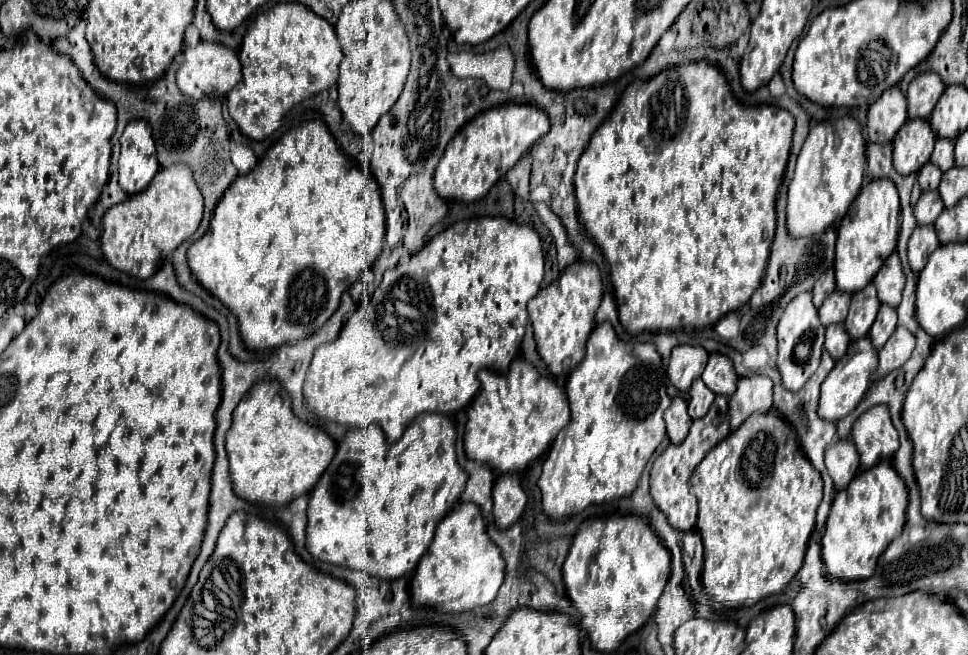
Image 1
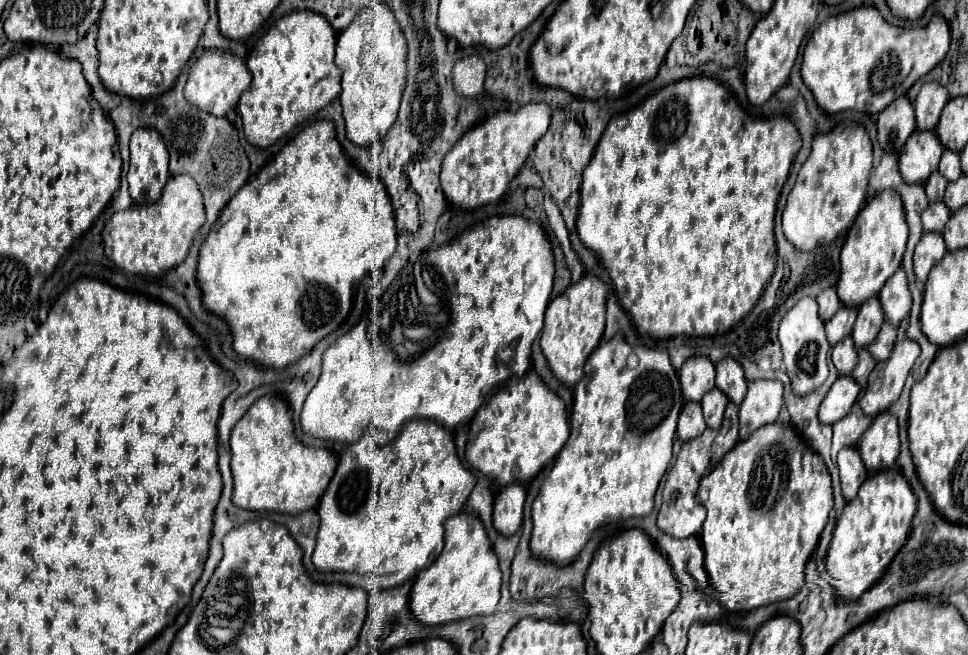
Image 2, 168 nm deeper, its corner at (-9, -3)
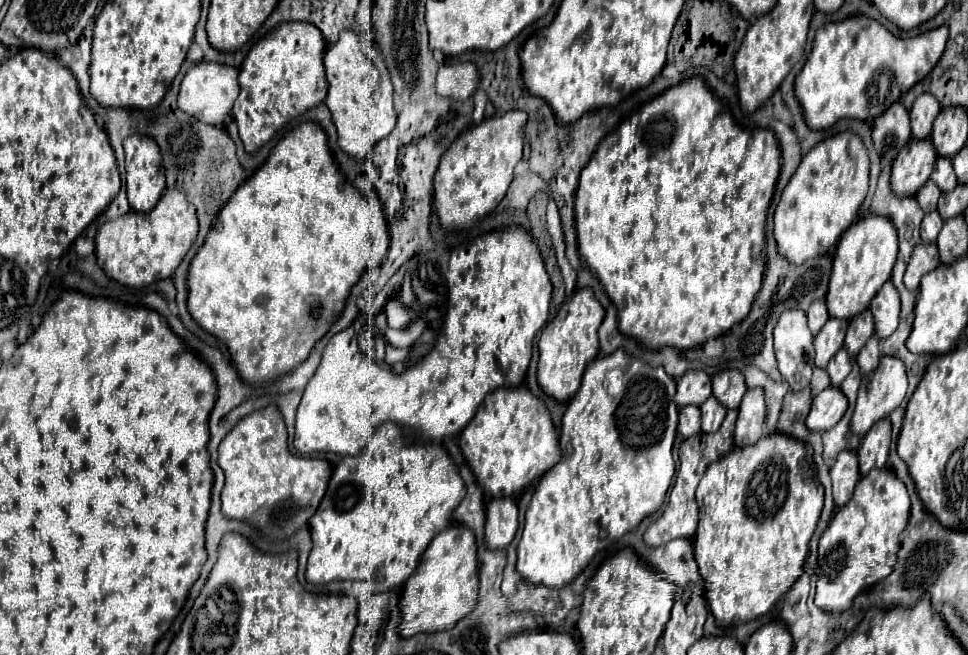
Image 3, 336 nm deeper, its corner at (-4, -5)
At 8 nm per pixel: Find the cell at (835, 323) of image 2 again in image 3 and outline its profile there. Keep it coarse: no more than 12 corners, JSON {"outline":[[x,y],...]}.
{"outline":[[830,318],[814,338],[816,366],[844,346],[848,320]]}

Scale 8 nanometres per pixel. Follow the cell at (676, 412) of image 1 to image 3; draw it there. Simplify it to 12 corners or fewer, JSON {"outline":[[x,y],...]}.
{"outline":[[700,408],[680,410],[678,432],[688,438],[700,432]]}

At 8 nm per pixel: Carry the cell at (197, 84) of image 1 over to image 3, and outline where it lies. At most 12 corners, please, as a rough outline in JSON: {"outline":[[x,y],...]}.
{"outline":[[194,64],[178,108],[222,126],[238,98],[238,70]]}

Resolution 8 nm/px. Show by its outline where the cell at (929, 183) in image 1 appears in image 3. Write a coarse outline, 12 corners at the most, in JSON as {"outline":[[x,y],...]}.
{"outline":[[934,182],[918,190],[916,200],[924,212],[936,210],[942,192]]}

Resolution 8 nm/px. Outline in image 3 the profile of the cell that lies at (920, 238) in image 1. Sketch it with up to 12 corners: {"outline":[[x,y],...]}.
{"outline":[[920,242],[910,256],[904,284],[912,292],[940,264],[936,244]]}

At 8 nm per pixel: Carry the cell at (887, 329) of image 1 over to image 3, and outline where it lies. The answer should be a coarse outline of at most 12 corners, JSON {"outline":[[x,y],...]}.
{"outline":[[878,336],[870,338],[860,350],[862,374],[870,374],[880,362]]}

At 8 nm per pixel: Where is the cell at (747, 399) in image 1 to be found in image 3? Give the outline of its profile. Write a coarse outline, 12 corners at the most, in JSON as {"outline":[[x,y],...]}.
{"outline":[[750,388],[738,408],[736,446],[760,440],[766,420],[762,388]]}

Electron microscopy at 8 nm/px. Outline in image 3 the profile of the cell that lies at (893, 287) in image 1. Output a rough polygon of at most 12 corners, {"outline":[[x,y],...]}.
{"outline":[[888,280],[870,302],[874,334],[888,338],[900,320],[900,298]]}

